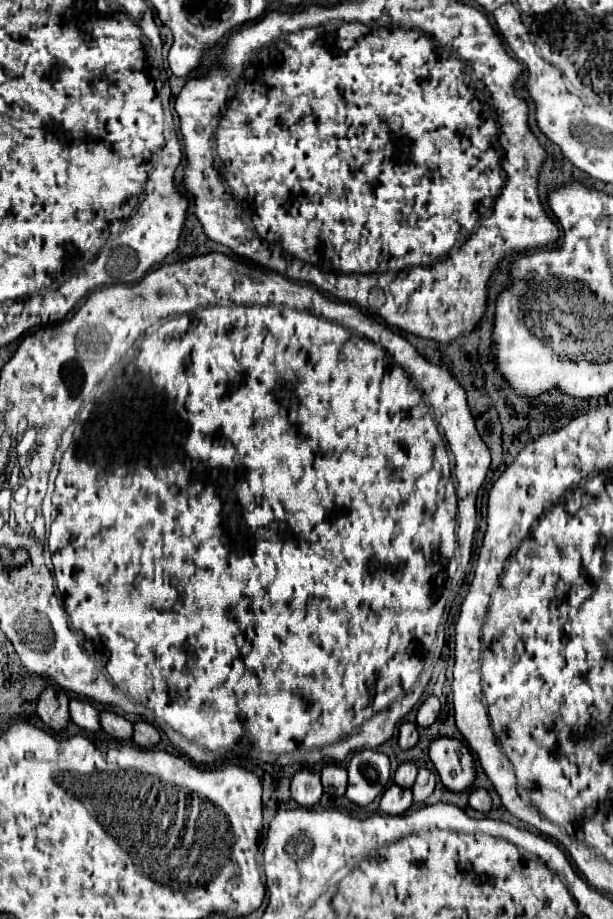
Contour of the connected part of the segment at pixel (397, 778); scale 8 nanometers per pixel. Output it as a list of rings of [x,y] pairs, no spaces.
[[[404,762],[398,766],[396,774],[394,774],[394,784],[398,786],[404,786],[404,788],[410,788],[416,780],[416,764],[414,762]]]

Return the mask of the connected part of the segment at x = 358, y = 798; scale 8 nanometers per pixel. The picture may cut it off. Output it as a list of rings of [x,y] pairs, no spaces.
[[[360,750],[348,762],[346,798],[366,806],[382,794],[390,780],[390,760],[378,750]]]

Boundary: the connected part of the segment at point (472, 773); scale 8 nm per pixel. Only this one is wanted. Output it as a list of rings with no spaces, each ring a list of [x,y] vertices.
[[[438,738],[430,746],[430,758],[442,784],[452,792],[468,790],[476,780],[476,758],[456,738]]]

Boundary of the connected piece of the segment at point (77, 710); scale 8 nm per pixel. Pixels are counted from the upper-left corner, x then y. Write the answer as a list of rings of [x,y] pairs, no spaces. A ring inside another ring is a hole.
[[[78,698],[70,700],[70,718],[82,730],[88,730],[88,732],[98,732],[100,730],[98,710],[86,700],[78,700]]]

